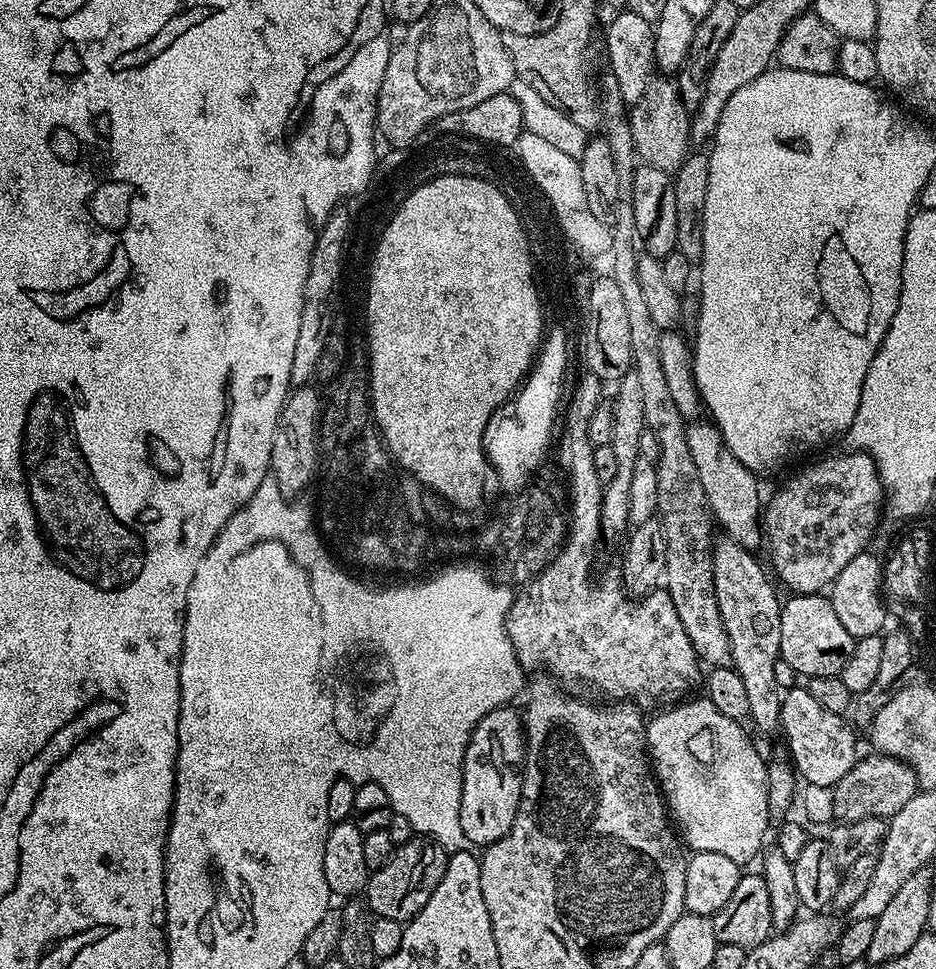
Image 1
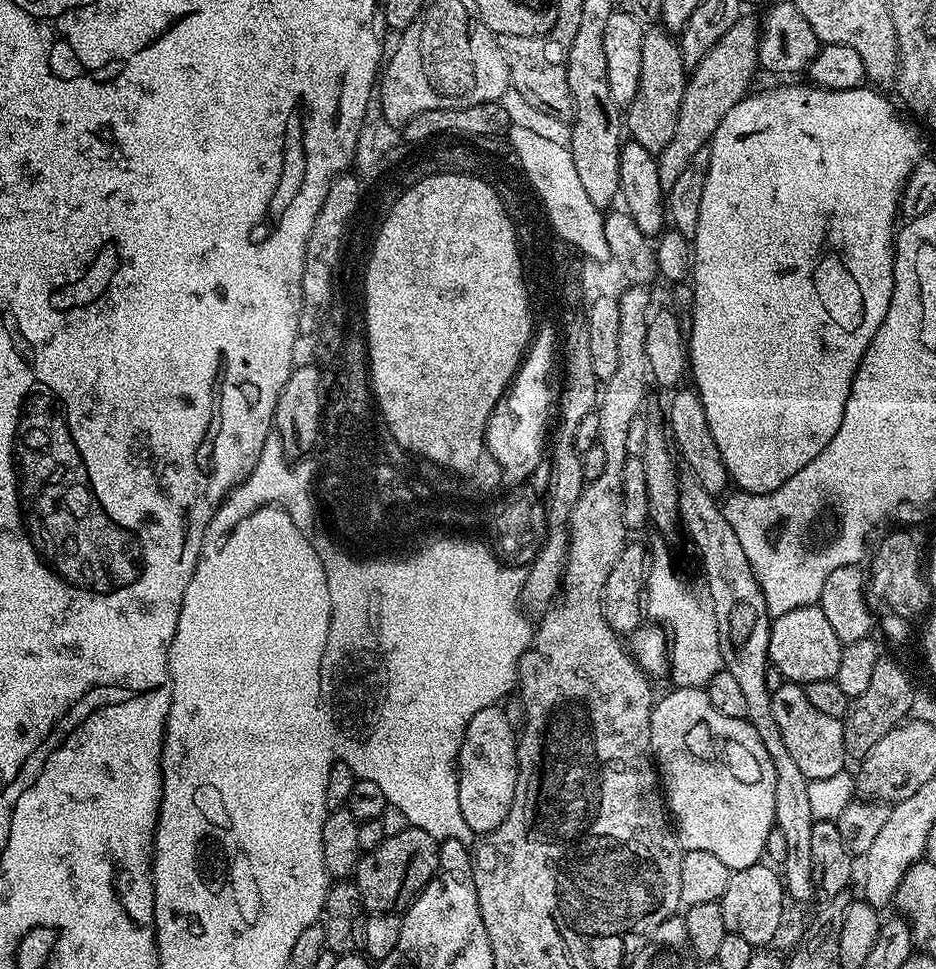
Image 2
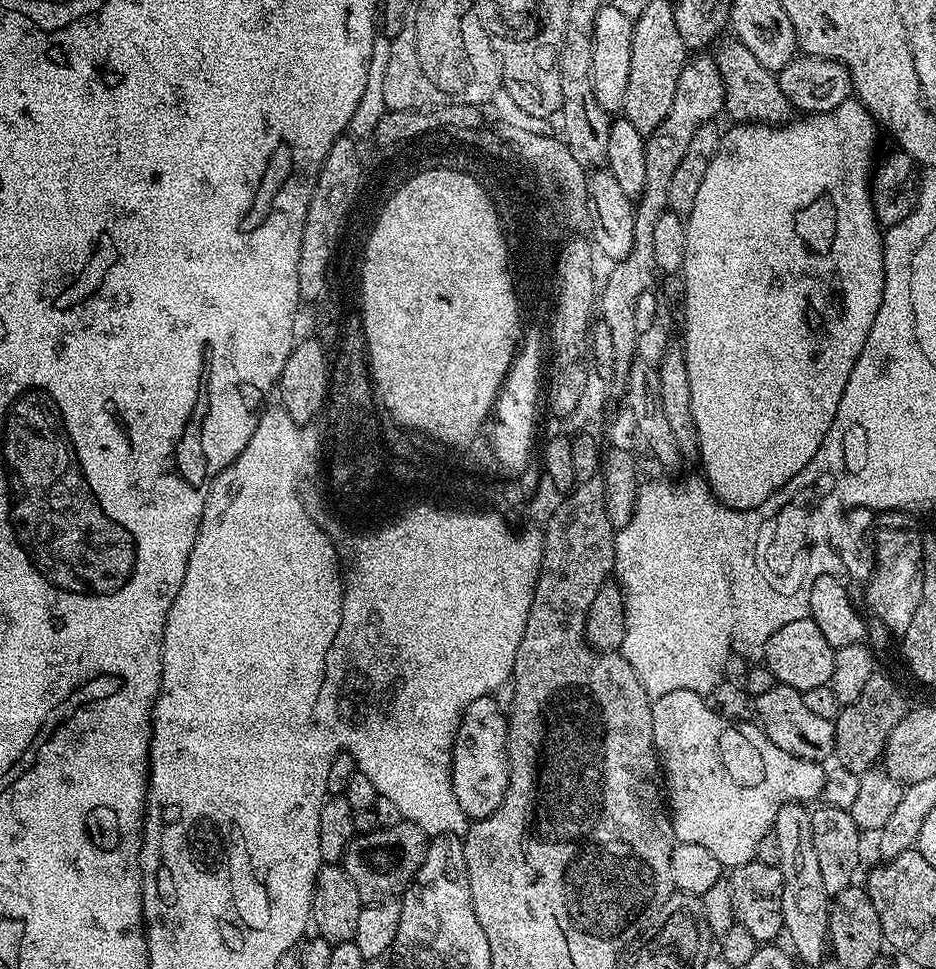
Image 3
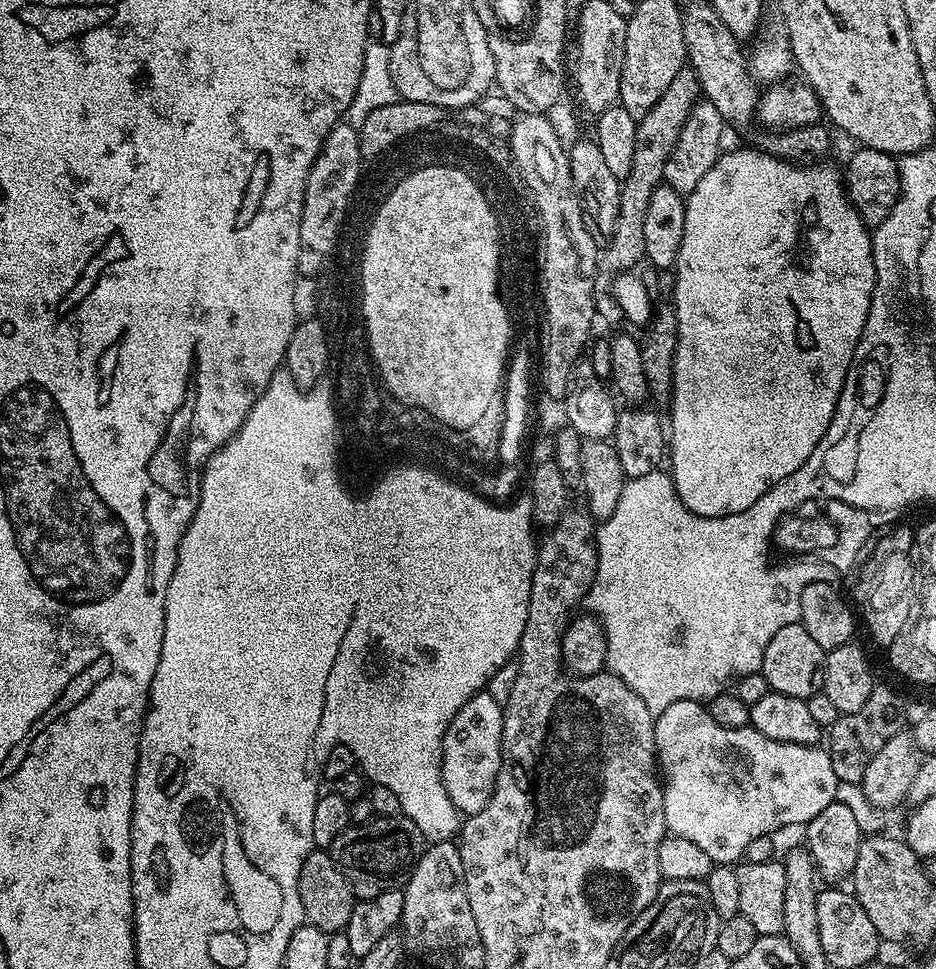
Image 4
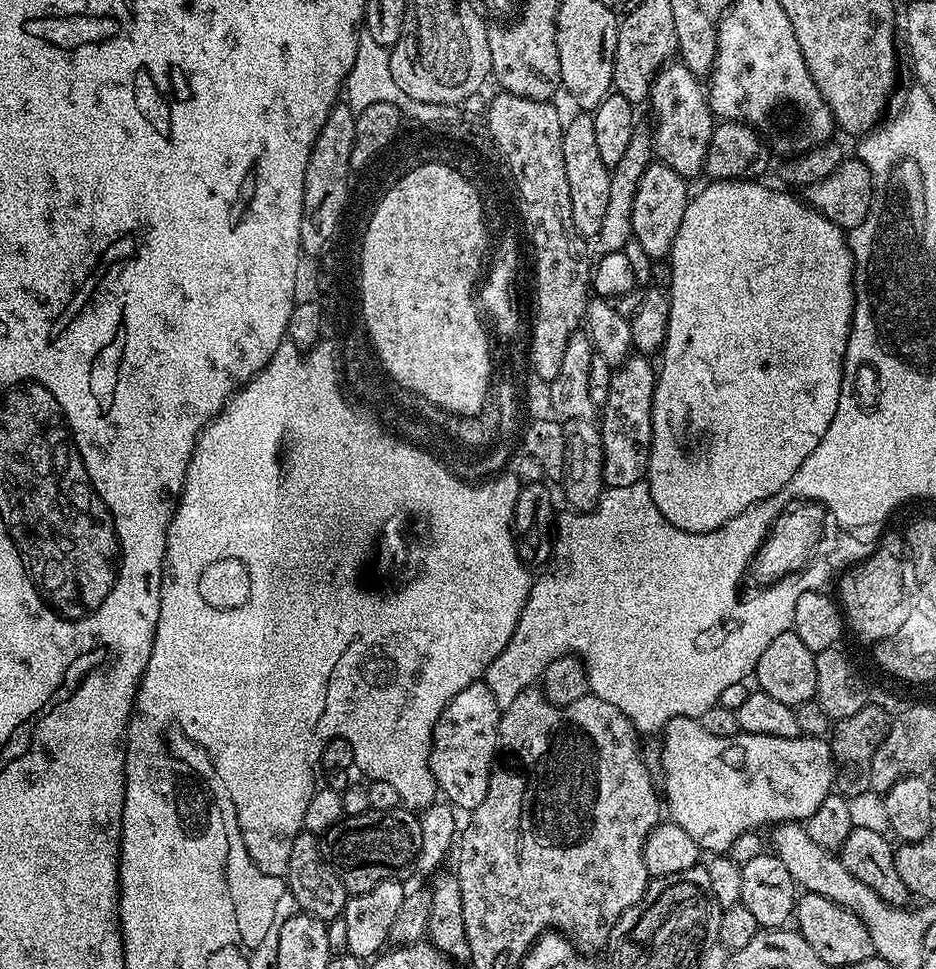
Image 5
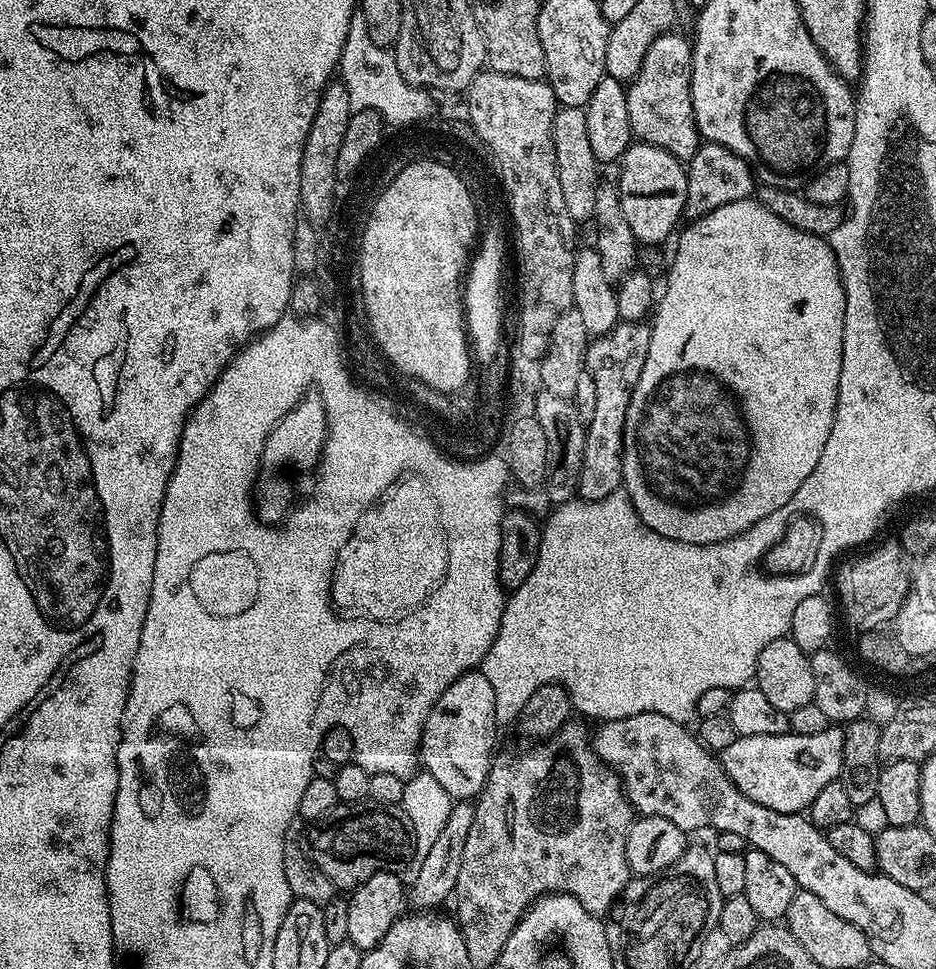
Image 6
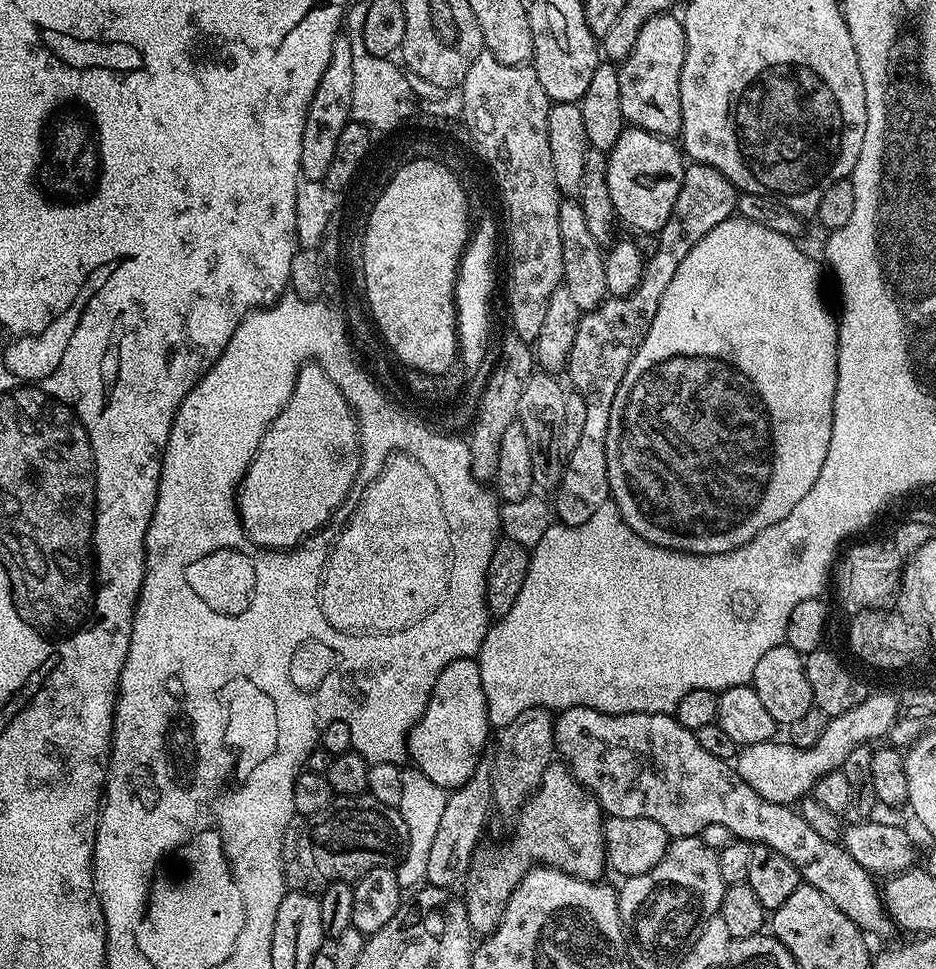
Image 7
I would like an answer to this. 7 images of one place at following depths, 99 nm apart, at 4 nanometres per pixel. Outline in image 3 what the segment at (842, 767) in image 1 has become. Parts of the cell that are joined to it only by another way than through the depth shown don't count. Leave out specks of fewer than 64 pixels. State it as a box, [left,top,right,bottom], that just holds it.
[754,684,836,762]

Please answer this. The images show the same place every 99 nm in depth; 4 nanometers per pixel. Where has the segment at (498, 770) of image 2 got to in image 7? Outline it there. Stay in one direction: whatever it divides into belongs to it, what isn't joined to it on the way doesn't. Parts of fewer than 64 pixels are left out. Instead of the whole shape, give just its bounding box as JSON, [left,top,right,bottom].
[407,659,490,790]

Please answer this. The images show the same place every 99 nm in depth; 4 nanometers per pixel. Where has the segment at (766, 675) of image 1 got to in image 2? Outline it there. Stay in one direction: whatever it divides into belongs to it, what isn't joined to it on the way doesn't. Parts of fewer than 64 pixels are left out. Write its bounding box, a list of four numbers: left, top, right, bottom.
[677,470,817,902]

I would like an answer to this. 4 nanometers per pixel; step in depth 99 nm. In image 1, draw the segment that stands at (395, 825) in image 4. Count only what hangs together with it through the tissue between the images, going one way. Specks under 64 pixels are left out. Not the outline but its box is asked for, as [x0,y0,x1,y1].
[366,838,449,922]

